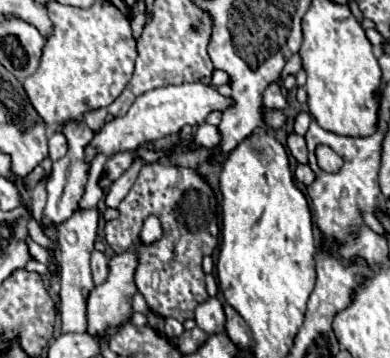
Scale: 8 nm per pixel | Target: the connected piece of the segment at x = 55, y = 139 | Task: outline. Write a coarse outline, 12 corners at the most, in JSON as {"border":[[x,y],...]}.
{"border":[[54,133],[48,139],[50,159],[58,161],[68,151],[66,137]]}

